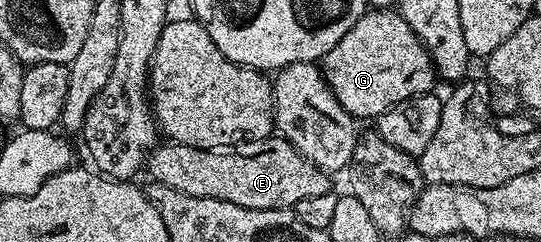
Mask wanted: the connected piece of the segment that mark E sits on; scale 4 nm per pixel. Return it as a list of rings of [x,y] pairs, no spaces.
[[[280,134],[268,136],[256,145],[255,150],[250,152],[253,152],[250,156],[244,156],[244,151],[241,150],[210,150],[186,144],[161,142],[149,154],[147,172],[153,175],[152,179],[156,183],[171,186],[171,190],[191,194],[195,198],[219,198],[223,202],[235,202],[235,206],[255,210],[292,209],[299,202],[303,202],[303,198],[315,198],[315,194],[327,194],[331,190],[330,173],[316,168],[307,157],[299,154],[299,150],[295,150],[295,146],[291,146],[291,142],[287,142]]]

